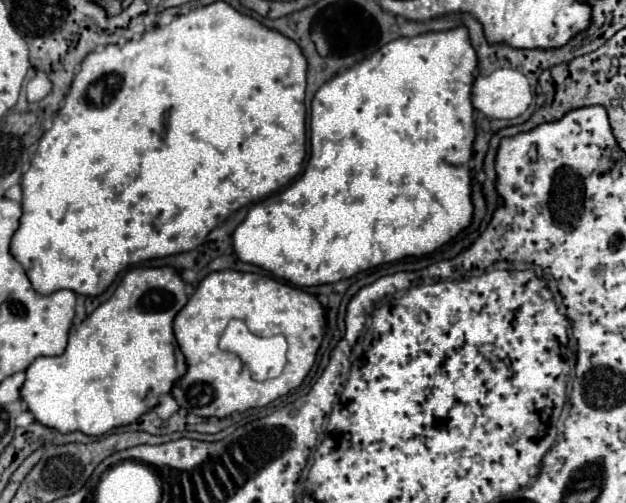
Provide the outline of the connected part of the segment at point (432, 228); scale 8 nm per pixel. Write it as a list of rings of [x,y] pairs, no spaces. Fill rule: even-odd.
[[[464,26],[446,30],[446,32],[426,32],[412,38],[398,38],[382,46],[374,56],[368,60],[344,70],[342,74],[336,74],[332,80],[328,80],[320,90],[316,92],[312,100],[312,112],[310,112],[310,144],[312,154],[308,160],[308,166],[304,168],[302,176],[294,180],[284,190],[270,194],[268,198],[256,202],[244,222],[234,230],[232,244],[242,262],[250,262],[254,266],[260,266],[268,272],[272,272],[276,278],[286,280],[294,286],[318,286],[318,284],[332,284],[344,278],[350,278],[362,270],[396,262],[408,256],[424,256],[434,252],[436,248],[448,244],[458,232],[470,226],[474,204],[472,204],[472,178],[470,178],[470,156],[472,156],[472,144],[476,138],[476,126],[474,126],[474,106],[472,106],[472,84],[476,78],[478,68],[478,56],[468,40],[468,30]]]

